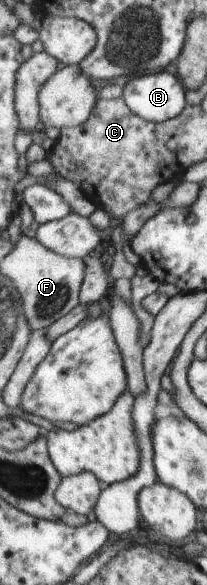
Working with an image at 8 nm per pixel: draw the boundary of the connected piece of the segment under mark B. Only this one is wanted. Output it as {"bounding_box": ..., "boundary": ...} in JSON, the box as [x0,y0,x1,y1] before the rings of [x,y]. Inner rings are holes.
{"bounding_box":[122,70,185,123],"boundary":[[[169,70],[135,76],[123,85],[122,99],[137,116],[160,123],[181,114],[185,90]]]}

